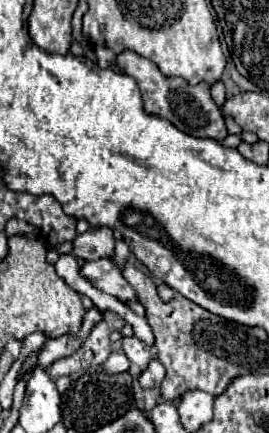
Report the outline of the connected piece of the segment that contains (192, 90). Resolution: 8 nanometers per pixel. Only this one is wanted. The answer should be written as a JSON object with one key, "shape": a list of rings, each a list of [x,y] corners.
{"shape":[[[123,50],[121,54],[117,54],[115,60],[117,68],[129,76],[133,76],[137,80],[137,86],[141,90],[143,96],[143,104],[145,110],[157,116],[167,118],[171,124],[175,124],[181,132],[197,136],[197,138],[213,138],[213,140],[225,140],[225,136],[229,134],[223,122],[223,114],[219,110],[219,106],[213,102],[211,92],[209,92],[209,84],[207,82],[199,82],[195,86],[191,86],[189,82],[185,82],[183,78],[177,76],[165,76],[161,74],[159,66],[153,64],[151,60],[139,56],[133,50]]]}

